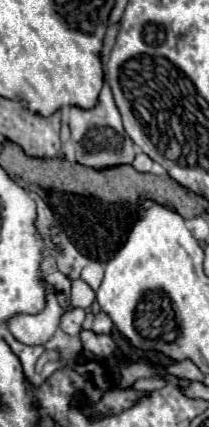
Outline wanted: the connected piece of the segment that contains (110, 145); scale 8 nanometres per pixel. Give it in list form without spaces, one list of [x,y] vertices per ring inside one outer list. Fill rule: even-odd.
[[[107,83],[101,89],[99,105],[95,109],[83,111],[83,109],[71,107],[69,129],[71,129],[71,139],[73,139],[73,147],[75,147],[75,161],[79,165],[93,167],[93,169],[109,169],[109,167],[117,167],[117,165],[131,165],[135,159],[133,141],[127,139],[127,133],[121,123],[121,115],[115,107],[115,101],[113,101],[113,95],[111,95],[111,89]]]

